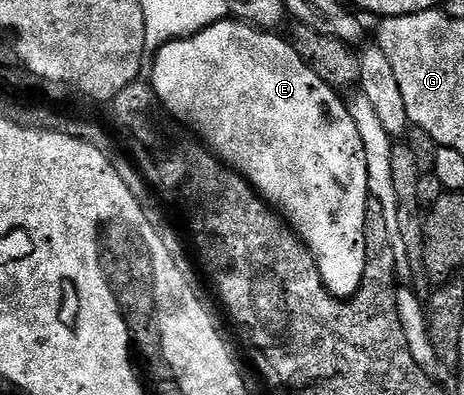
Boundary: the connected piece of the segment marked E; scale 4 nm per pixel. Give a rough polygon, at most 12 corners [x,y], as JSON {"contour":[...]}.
{"contour":[[226,18],[152,57],[338,298],[362,291],[363,138],[288,39]]}

